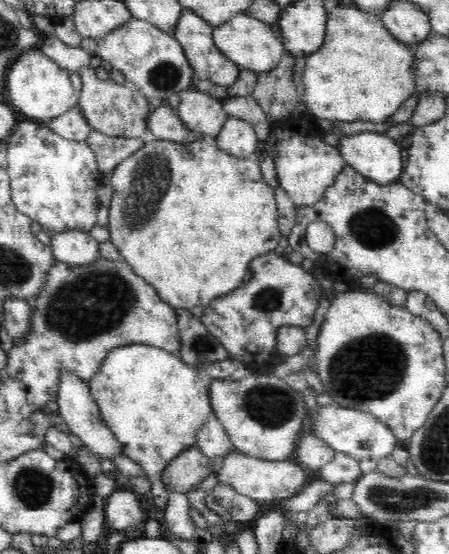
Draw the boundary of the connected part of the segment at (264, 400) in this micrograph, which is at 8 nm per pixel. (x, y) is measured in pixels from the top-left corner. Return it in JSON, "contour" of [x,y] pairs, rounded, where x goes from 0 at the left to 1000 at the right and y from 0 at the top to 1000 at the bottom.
{"contour":[[[557,675],[532,686],[477,682],[463,711],[474,749],[497,765],[521,814],[577,829],[657,825],[664,792],[682,774],[673,708],[615,679]]]}

